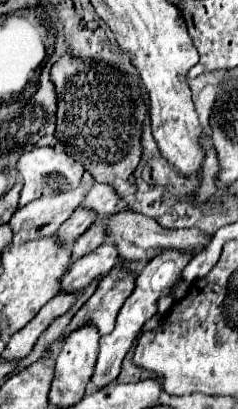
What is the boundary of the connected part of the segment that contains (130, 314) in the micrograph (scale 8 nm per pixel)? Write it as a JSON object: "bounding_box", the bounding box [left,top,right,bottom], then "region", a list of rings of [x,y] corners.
{"bounding_box":[92,248,192,388],"region":[[[168,248],[164,252],[160,252],[158,256],[154,256],[154,260],[150,260],[142,272],[138,274],[136,278],[136,286],[134,286],[134,292],[126,298],[126,302],[122,304],[120,312],[118,312],[118,320],[116,320],[116,328],[106,334],[106,336],[100,336],[100,352],[98,352],[98,360],[96,360],[96,366],[94,366],[94,376],[92,376],[92,382],[98,386],[98,388],[104,388],[108,386],[120,372],[120,364],[126,356],[126,352],[130,350],[132,342],[136,340],[140,328],[144,326],[146,320],[150,320],[156,312],[158,312],[158,300],[162,296],[172,296],[174,300],[182,300],[182,296],[186,296],[188,292],[188,286],[186,282],[182,280],[182,270],[186,268],[186,264],[192,260],[192,252],[186,252],[186,250],[174,250],[174,248]]]}

